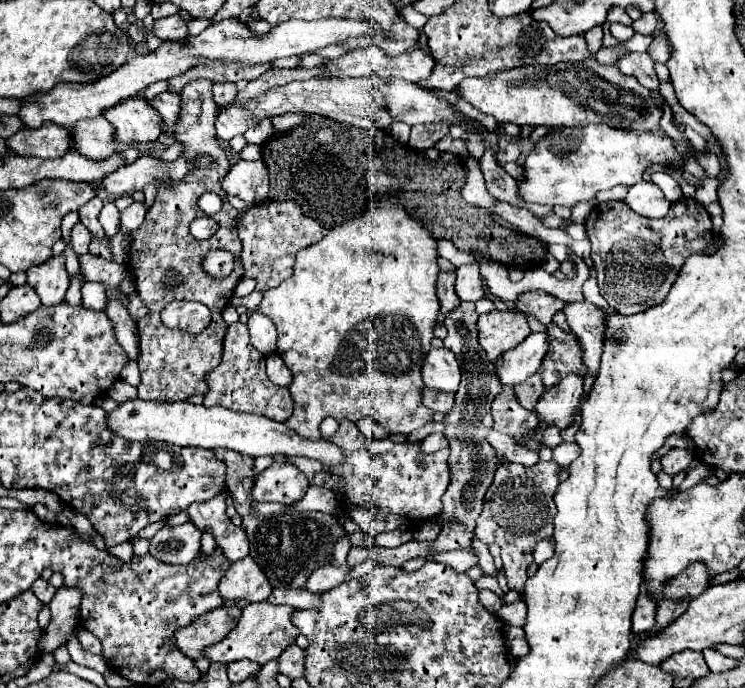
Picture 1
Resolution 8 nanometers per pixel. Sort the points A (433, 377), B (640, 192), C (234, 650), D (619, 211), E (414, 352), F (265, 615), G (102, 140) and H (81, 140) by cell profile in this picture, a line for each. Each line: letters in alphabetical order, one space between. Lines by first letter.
A
B
C F
D
E
G H

